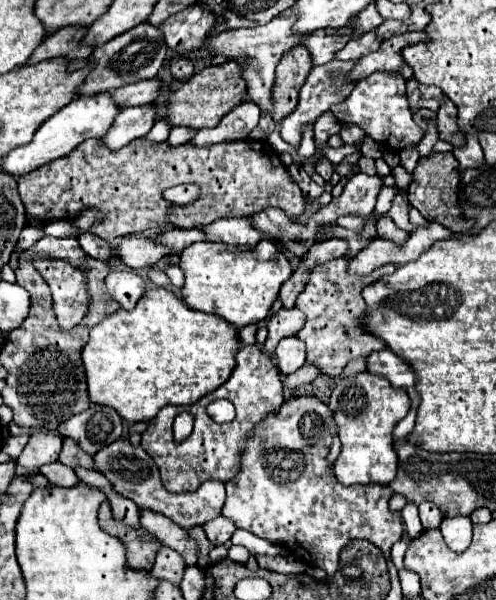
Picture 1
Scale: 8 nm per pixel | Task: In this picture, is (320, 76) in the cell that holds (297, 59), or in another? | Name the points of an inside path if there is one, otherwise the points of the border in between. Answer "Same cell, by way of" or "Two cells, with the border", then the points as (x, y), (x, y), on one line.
Two cells, with the border (276, 126), (281, 124), (281, 121), (296, 109), (296, 104), (299, 102), (300, 88), (303, 88), (314, 66)

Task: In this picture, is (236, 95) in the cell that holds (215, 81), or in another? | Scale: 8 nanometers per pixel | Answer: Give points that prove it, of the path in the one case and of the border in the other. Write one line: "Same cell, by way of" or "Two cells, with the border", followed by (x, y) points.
Same cell, by way of (227, 84)

